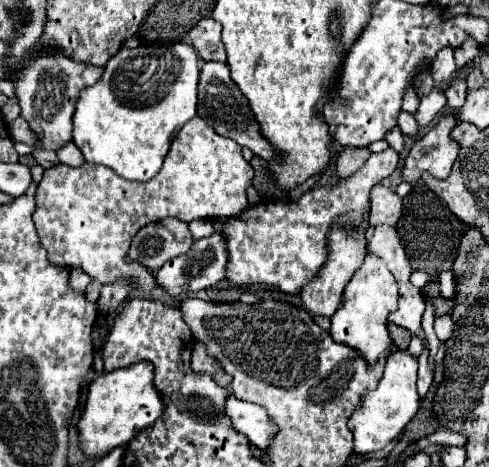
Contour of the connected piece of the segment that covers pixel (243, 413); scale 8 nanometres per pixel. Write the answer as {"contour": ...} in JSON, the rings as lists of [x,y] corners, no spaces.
{"contour":[[[230,394],[226,398],[224,412],[230,418],[232,426],[240,434],[244,434],[254,446],[258,446],[262,450],[268,446],[268,440],[272,438],[272,432],[276,432],[274,424],[268,420],[268,414],[264,412],[264,408],[260,408],[252,402],[238,400],[234,394]]]}

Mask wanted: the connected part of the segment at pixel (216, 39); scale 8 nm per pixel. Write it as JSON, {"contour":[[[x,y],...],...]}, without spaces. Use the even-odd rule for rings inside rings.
{"contour":[[[202,18],[192,30],[190,40],[202,60],[218,60],[226,62],[226,50],[220,38],[222,26],[214,18]]]}

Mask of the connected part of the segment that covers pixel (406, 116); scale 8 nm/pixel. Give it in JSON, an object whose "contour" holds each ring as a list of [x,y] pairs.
{"contour":[[[402,110],[402,112],[398,114],[398,126],[400,126],[400,130],[402,130],[404,134],[414,136],[414,134],[416,134],[416,128],[418,128],[418,124],[416,124],[416,114],[410,114],[410,112]]]}

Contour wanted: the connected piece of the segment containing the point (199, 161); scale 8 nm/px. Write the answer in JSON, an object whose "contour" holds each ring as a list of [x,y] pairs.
{"contour":[[[196,116],[172,140],[162,170],[148,184],[128,184],[110,168],[94,164],[82,164],[78,168],[58,164],[48,168],[36,192],[34,224],[40,246],[48,252],[52,264],[82,268],[100,286],[124,280],[130,282],[134,292],[154,292],[158,288],[156,276],[146,266],[128,258],[128,248],[136,232],[166,216],[184,222],[238,216],[250,208],[246,190],[252,186],[252,178],[254,170],[242,158],[238,144],[216,134]]]}

